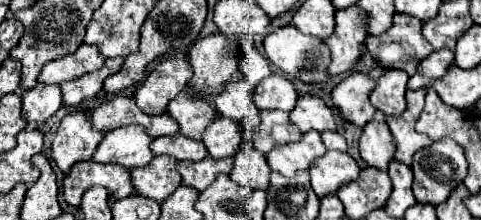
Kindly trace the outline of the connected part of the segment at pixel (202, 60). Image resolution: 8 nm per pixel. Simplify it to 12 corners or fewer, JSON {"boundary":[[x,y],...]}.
{"boundary":[[221,33],[191,47],[193,77],[167,107],[201,141],[213,99],[241,77],[239,43]]}

